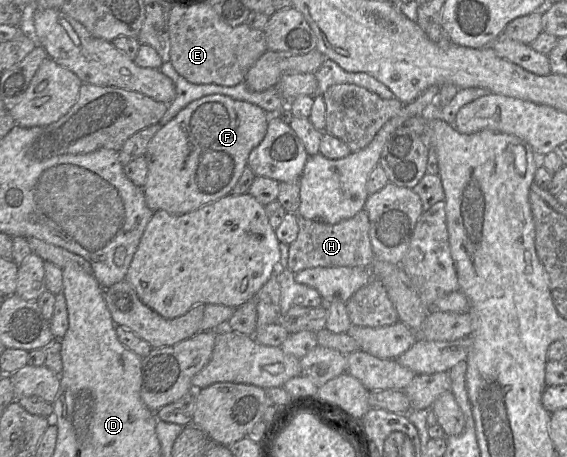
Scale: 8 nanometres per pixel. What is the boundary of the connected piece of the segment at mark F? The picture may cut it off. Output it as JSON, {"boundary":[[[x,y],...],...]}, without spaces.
{"boundary":[[[210,94],[190,102],[153,136],[145,158],[148,175],[143,187],[147,206],[153,211],[164,210],[174,215],[193,212],[228,194],[236,185],[250,152],[263,140],[270,114],[261,107],[223,94]]]}

